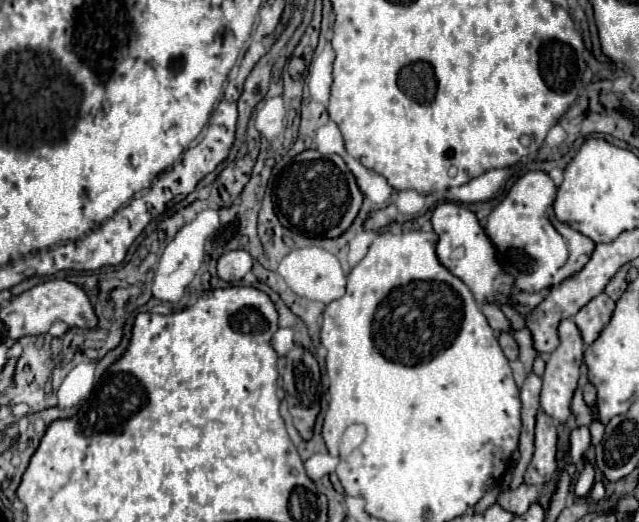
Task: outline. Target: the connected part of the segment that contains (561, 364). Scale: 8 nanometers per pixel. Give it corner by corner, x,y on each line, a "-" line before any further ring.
563,319
559,323
559,347
551,353
547,367
545,367
545,375
543,375
543,389
541,389
541,409
549,415
559,419
561,423
567,423
567,419
571,417
571,397
573,391
577,389
577,381
579,381
579,367
581,367
581,359
583,359
583,339
579,335
577,325
573,323
573,319

